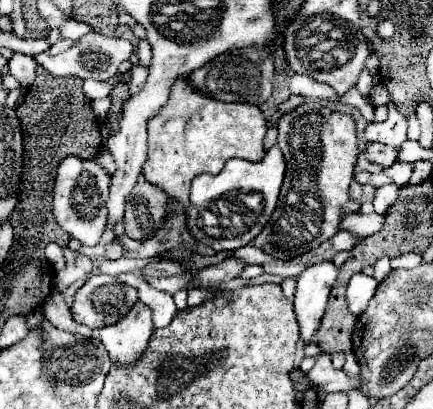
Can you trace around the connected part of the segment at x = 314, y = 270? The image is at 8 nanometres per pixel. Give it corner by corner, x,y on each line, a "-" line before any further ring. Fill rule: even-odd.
332,261
310,265
298,275
294,313
298,317
304,343
314,341
314,333
328,305
328,295
336,277
338,277
338,267

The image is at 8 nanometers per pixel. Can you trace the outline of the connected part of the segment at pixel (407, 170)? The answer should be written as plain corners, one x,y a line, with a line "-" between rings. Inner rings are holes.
394,163
390,169
386,169
386,173
392,177
392,181
398,187
404,187
404,185
409,184
413,171
414,165
412,163

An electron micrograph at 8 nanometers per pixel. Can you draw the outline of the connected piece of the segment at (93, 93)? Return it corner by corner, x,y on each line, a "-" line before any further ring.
93,79
84,81
84,94
92,101
109,96
112,89
113,86
106,82
98,82

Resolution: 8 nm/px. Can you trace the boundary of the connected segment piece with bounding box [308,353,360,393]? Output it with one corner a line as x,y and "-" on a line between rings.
318,355
316,357
316,365
308,371
308,379
322,387
326,393
332,391
348,391
350,387
360,387
360,377
348,377
342,369
334,369
332,361
328,355

